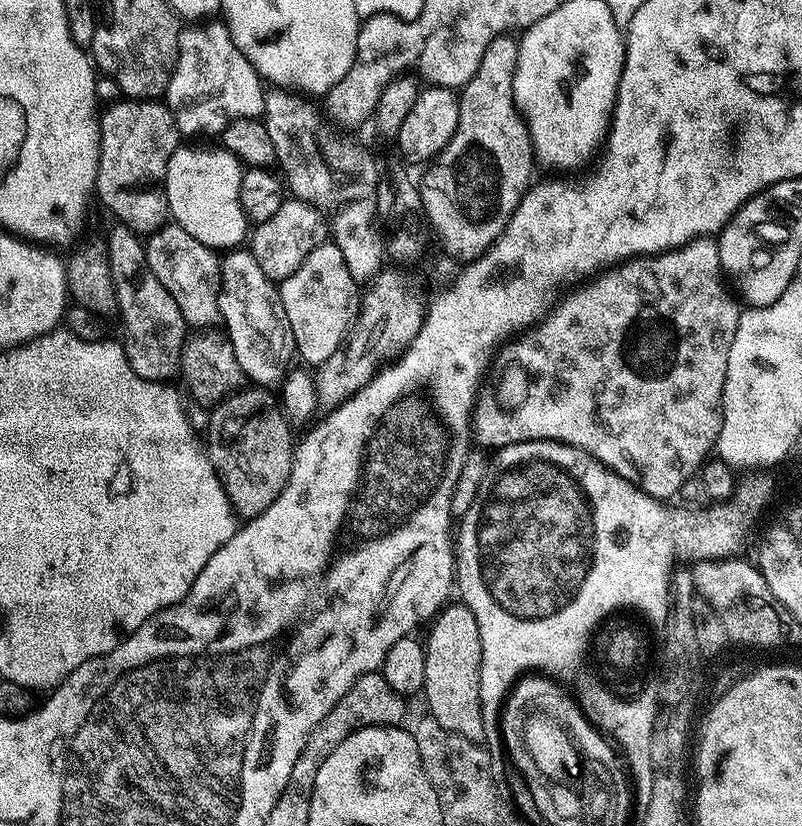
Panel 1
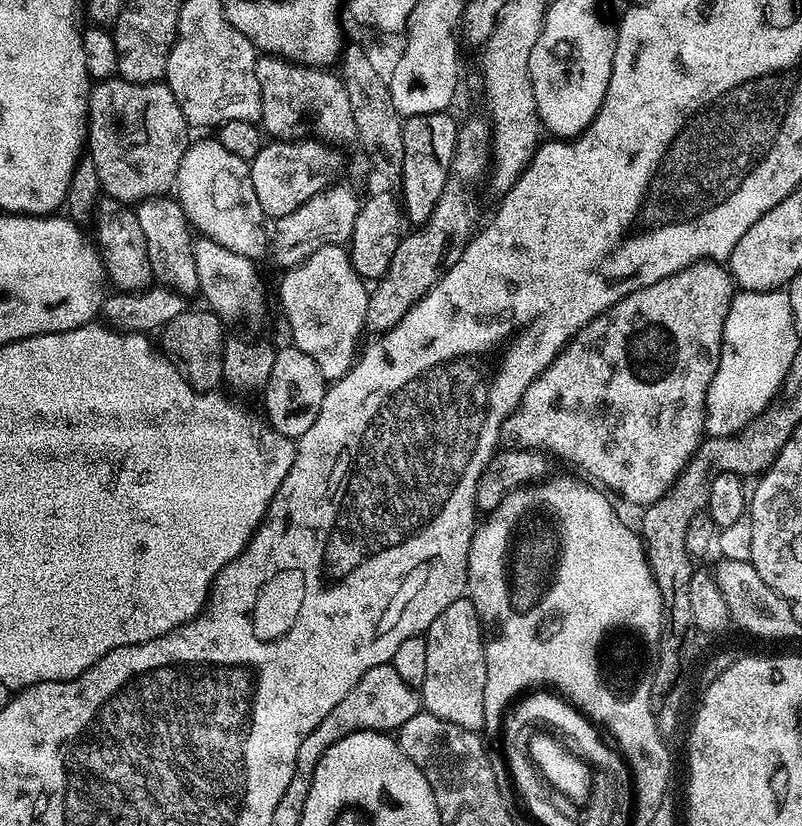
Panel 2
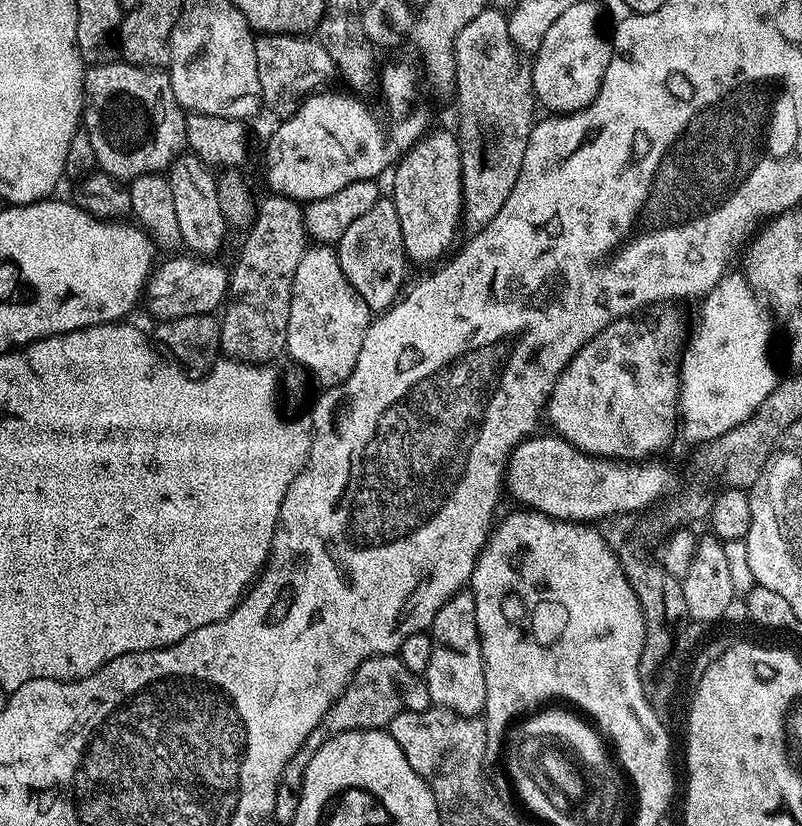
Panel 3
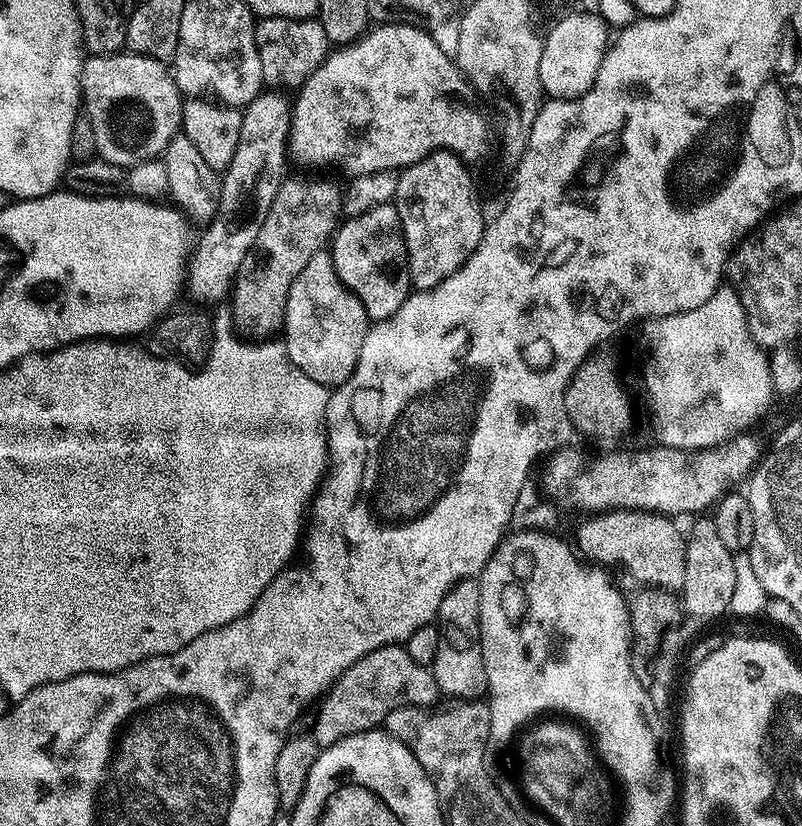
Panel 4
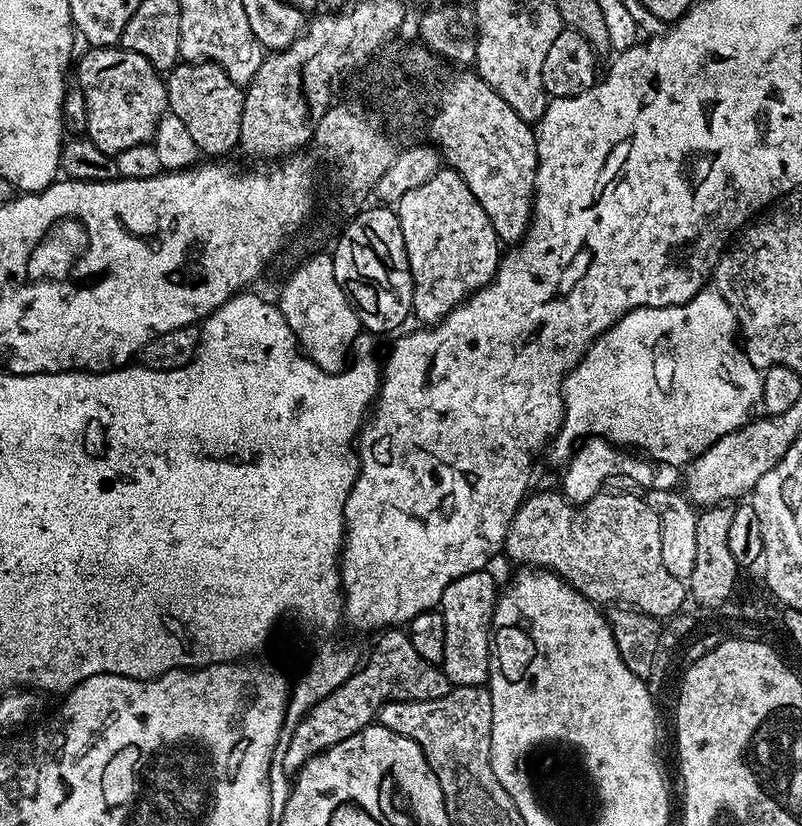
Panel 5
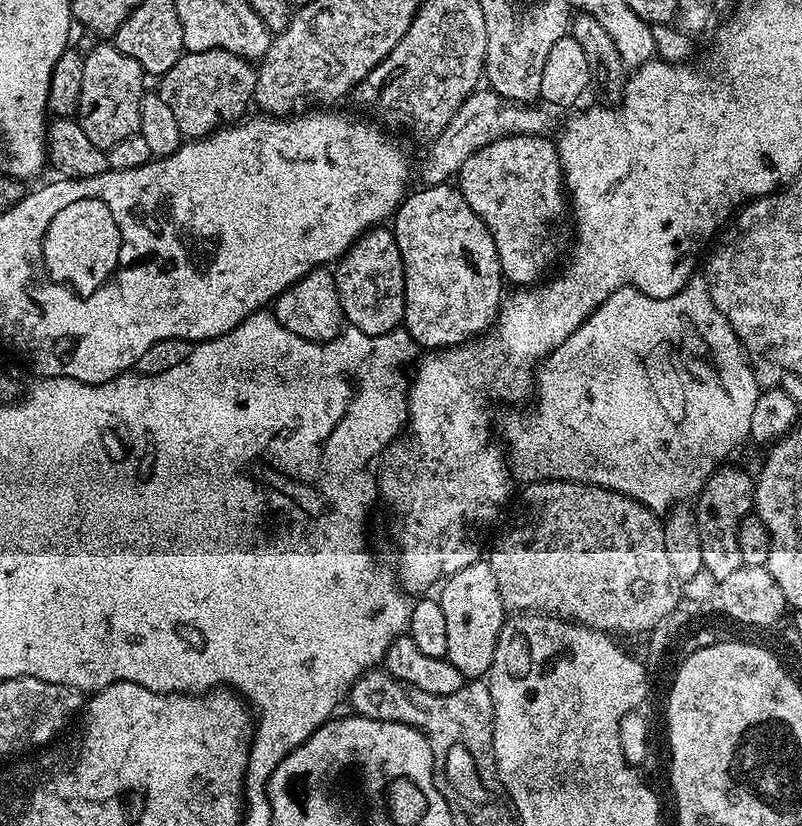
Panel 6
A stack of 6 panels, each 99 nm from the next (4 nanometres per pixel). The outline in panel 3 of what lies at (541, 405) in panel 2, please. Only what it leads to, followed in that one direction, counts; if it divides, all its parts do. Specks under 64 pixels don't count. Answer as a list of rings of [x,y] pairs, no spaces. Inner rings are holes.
[[[653,306],[639,314],[633,314],[631,316],[624,316],[621,320],[615,320],[610,326],[606,326],[604,329],[599,332],[595,338],[590,342],[586,342],[586,346],[582,346],[582,350],[578,350],[578,354],[574,354],[574,358],[566,366],[566,370],[562,370],[562,374],[558,378],[558,382],[554,386],[554,390],[548,396],[548,402],[546,405],[546,420],[549,420],[552,423],[551,431],[555,435],[560,436],[566,442],[570,442],[578,450],[588,453],[590,456],[606,456],[609,458],[615,458],[617,460],[627,460],[629,462],[635,462],[638,460],[647,460],[649,458],[655,457],[657,454],[660,454],[660,451],[663,448],[668,448],[672,444],[672,439],[677,439],[678,436],[678,401],[680,398],[680,373],[678,371],[678,353],[682,348],[682,340],[680,344],[680,312],[676,306]]]

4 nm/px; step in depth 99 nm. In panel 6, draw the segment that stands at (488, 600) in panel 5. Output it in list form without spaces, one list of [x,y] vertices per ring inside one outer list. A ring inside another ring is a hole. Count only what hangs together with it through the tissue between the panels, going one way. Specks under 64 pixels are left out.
[[[487,559],[475,560],[470,566],[458,570],[443,581],[438,599],[442,615],[446,617],[447,660],[466,678],[484,678],[492,669],[494,650],[498,646],[498,634],[506,619],[506,609],[498,581]]]

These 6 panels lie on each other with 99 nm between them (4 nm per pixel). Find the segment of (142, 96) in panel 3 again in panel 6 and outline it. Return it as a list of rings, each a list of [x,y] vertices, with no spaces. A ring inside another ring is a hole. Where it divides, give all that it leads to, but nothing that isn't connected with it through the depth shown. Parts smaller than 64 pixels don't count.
[[[100,42],[97,48],[87,49],[82,66],[82,94],[78,98],[76,123],[82,126],[86,138],[94,146],[107,150],[114,142],[122,142],[130,134],[140,130],[140,98],[146,91],[146,73],[126,58],[111,43]]]

